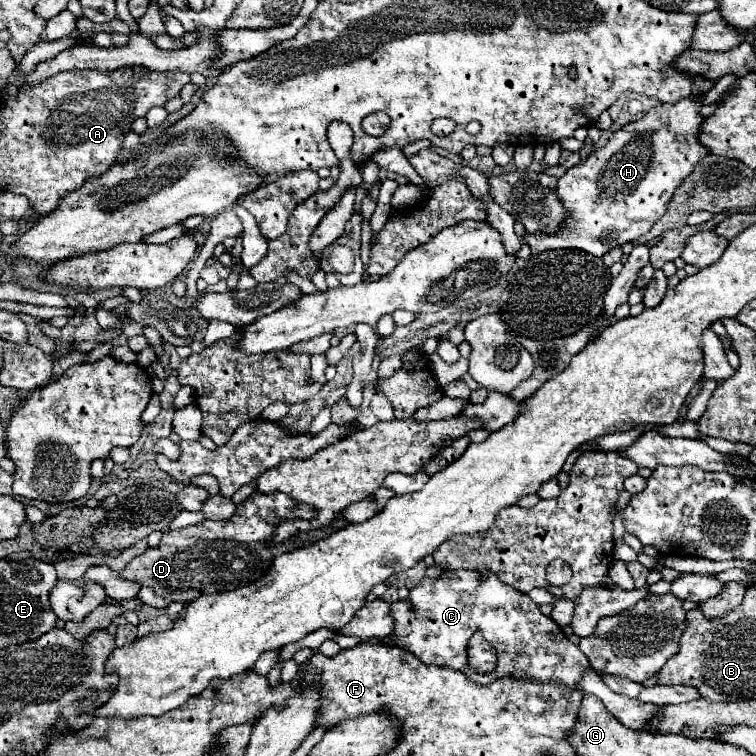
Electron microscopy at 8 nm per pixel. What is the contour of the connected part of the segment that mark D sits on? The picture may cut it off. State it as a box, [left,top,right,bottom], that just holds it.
[121,494,345,608]

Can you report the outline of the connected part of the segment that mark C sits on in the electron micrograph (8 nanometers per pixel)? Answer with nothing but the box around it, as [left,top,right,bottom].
[391,570,663,732]

